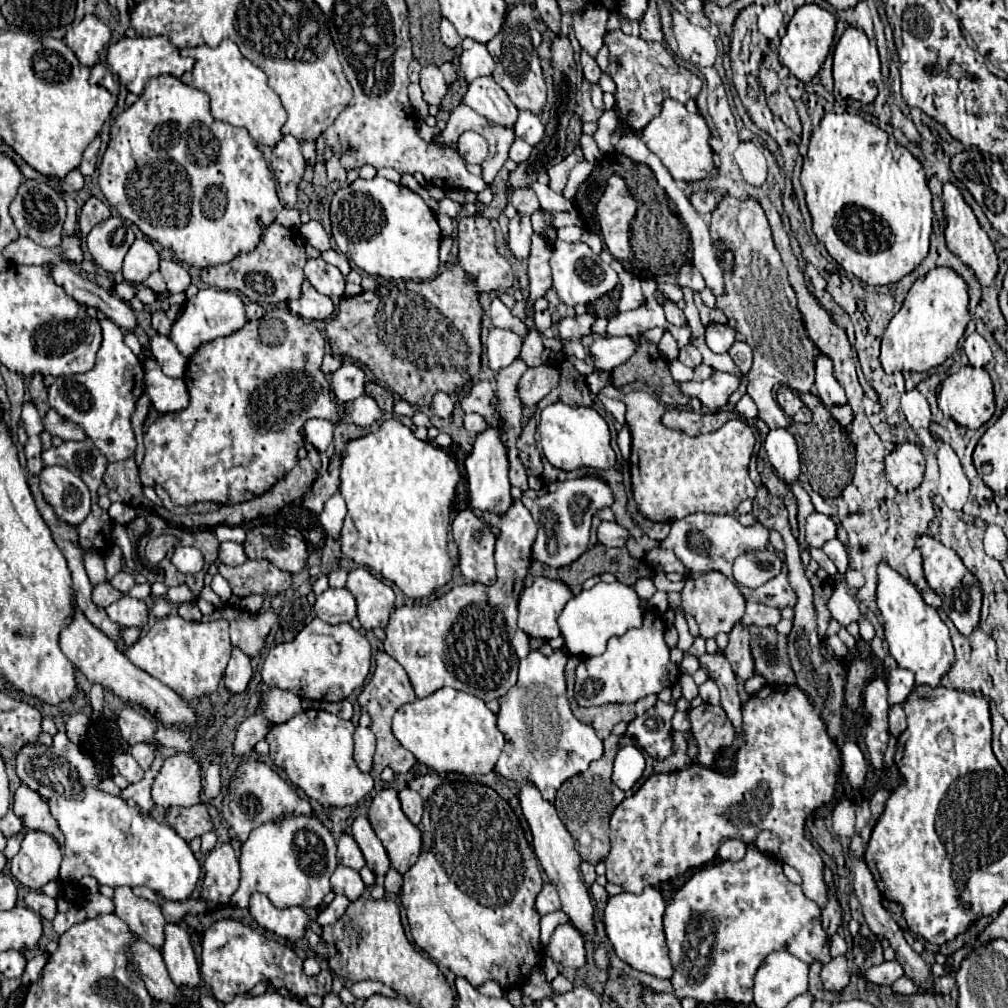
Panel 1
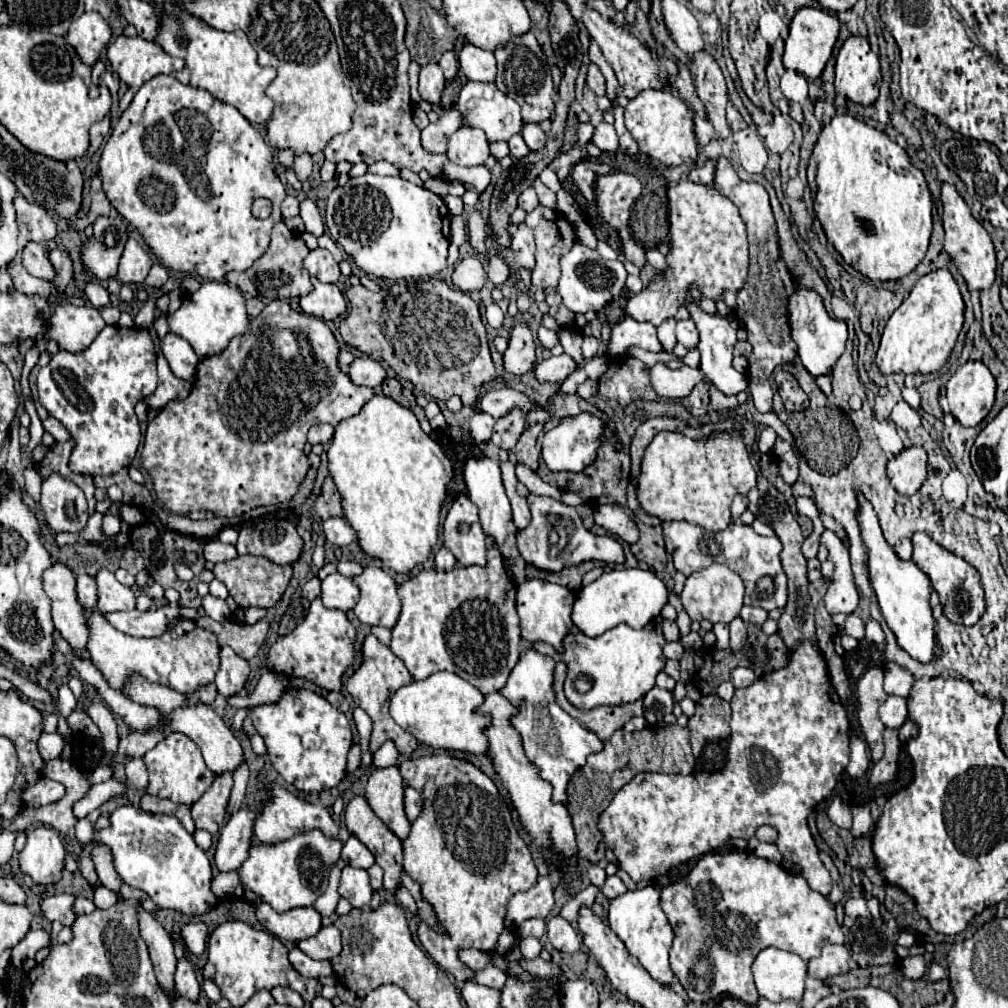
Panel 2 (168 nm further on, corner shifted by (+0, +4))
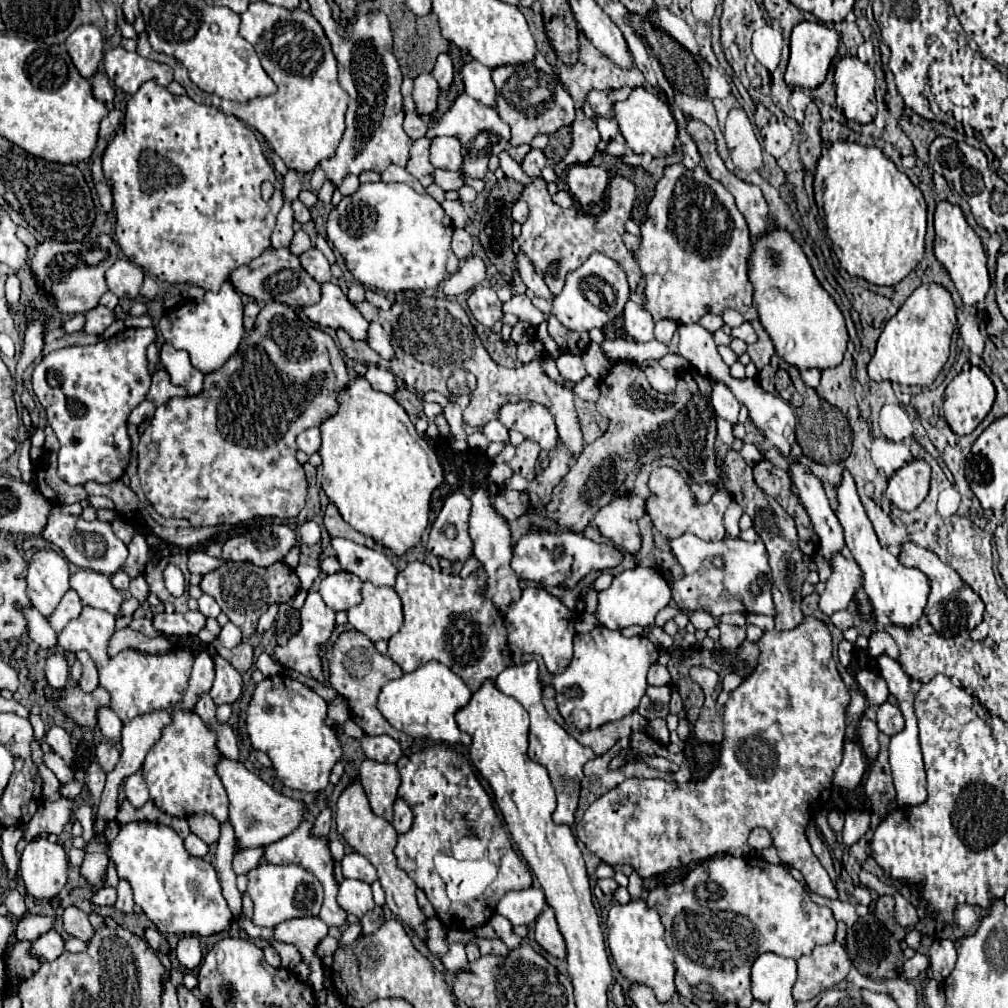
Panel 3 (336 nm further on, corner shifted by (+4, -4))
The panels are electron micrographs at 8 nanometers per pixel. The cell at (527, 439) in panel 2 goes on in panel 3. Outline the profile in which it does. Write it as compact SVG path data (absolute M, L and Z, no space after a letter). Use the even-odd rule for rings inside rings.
M525 440L523 444L517 446L517 452L515 452L515 458L509 462L509 466L513 468L513 472L525 476L527 480L535 478L535 464L537 464L537 456L539 456L541 448L537 442L531 442L531 440Z

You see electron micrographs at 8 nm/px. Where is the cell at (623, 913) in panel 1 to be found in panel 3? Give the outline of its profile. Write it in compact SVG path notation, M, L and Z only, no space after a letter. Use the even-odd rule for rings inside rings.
M645 898L631 900L629 904L615 904L609 910L607 942L609 942L609 950L613 954L617 968L627 980L647 984L649 988L653 988L661 1004L669 1002L675 996L677 990L673 984L673 976L675 976L673 954L671 954L671 948L663 940L663 924L659 920L659 914L657 910L651 910L647 906Z

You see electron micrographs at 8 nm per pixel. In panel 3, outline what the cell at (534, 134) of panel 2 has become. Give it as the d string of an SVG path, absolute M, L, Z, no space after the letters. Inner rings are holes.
M533 148L533 150L523 158L521 166L523 166L523 170L525 170L525 174L527 174L527 176L537 178L537 176L539 176L539 172L541 172L541 168L545 166L545 160L547 160L547 158L545 158L543 150Z

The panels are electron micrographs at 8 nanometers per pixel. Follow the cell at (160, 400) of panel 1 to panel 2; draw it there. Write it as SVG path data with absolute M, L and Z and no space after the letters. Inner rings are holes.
M163 354L157 356L157 374L159 374L157 390L145 398L145 404L149 408L161 410L163 406L167 406L167 402L171 402L171 400L183 400L183 398L189 396L193 384L187 382L187 380L177 378L171 372L171 368L169 368L169 364L167 364L167 360L165 360Z

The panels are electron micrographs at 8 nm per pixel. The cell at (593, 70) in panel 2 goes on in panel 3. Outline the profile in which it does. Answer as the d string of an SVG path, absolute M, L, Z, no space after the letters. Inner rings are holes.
M591 90L587 96L587 102L591 104L597 116L605 116L605 118L613 116L613 102L609 100L609 94L605 90Z

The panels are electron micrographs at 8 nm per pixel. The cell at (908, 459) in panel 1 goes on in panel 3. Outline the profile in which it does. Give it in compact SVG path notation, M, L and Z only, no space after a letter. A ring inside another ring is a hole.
M911 460L889 478L887 498L901 510L915 510L929 492L931 468L925 460Z

